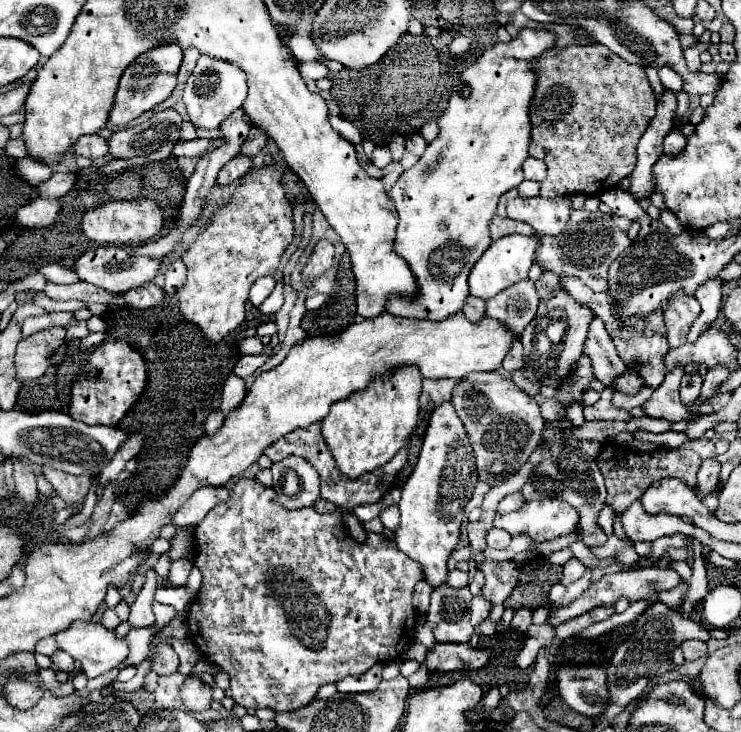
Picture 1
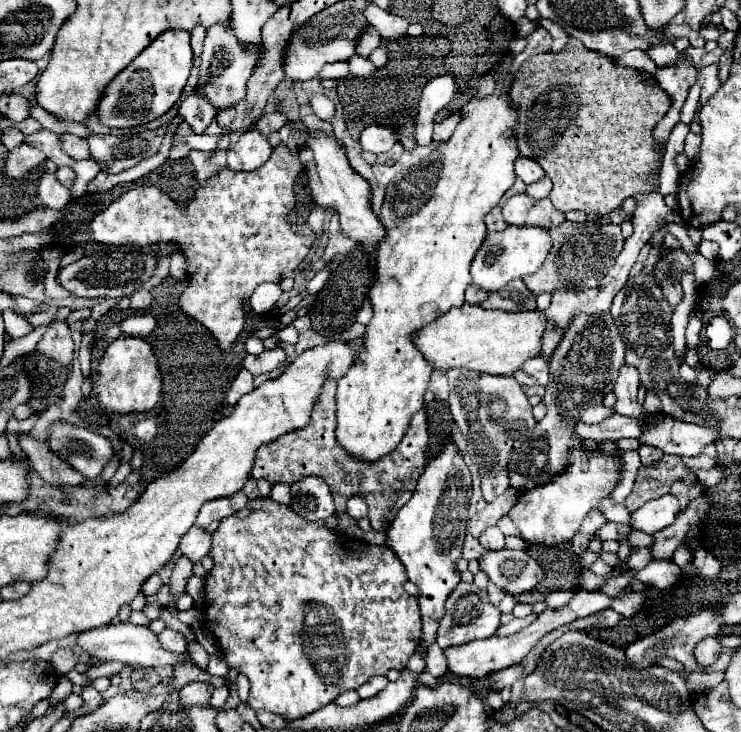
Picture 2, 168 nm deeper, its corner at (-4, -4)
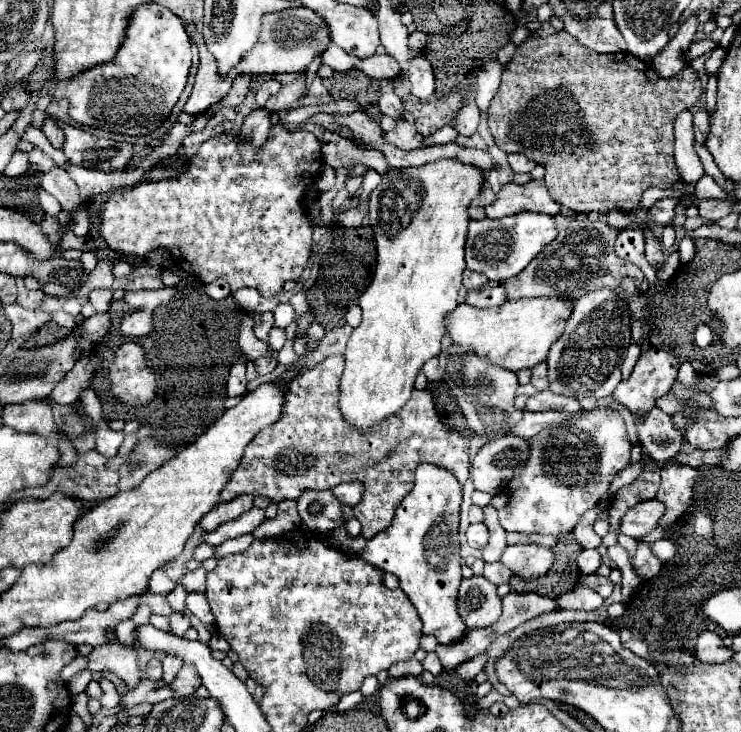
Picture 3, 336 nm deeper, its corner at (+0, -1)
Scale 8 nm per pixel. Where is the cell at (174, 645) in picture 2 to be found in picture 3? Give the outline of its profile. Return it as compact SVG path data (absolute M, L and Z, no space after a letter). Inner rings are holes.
M173 613L169 619L169 625L171 625L171 633L177 637L183 637L185 631L191 627L189 617L185 613Z

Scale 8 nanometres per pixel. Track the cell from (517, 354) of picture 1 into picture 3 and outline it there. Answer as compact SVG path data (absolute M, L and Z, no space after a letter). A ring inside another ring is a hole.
M545 361L531 367L531 385L535 385L539 391L547 389L547 363Z

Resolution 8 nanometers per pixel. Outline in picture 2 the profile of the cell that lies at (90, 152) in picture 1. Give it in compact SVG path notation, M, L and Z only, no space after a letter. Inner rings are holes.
M61 134L59 136L61 140L61 148L73 158L73 160L83 160L83 158L89 158L89 146L83 138L75 136L75 134Z

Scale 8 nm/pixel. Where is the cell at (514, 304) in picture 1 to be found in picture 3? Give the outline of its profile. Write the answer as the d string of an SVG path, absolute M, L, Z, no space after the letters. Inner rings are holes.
M489 281L485 287L481 287L477 291L469 291L465 301L473 307L497 307L507 301L505 283L503 281Z

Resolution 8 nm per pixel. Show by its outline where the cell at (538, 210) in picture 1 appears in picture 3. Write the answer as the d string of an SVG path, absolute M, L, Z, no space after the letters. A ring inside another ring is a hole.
M543 179L529 181L527 185L515 185L509 183L505 189L499 191L495 203L487 205L485 213L491 219L501 219L507 215L515 215L521 211L537 211L547 215L557 215L561 207L549 199L549 193L545 191Z

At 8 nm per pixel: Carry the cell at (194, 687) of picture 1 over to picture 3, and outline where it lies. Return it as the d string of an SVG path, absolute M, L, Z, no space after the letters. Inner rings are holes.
M185 665L181 667L175 681L171 683L171 691L175 697L189 697L199 687L201 687L201 679L199 679L197 671L193 671L193 667L185 667Z

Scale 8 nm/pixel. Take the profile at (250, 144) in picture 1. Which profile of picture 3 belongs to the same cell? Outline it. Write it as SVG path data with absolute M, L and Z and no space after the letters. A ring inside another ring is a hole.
M299 77L295 83L291 85L283 85L281 91L277 95L273 95L267 103L265 103L265 109L273 115L273 113L281 113L281 111L289 111L289 107L299 99L303 97L305 89L303 89L303 83L305 79Z

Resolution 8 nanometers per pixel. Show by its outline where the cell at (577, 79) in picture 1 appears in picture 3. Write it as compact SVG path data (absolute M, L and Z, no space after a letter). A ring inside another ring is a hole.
M559 31L555 35L549 37L529 37L525 43L521 43L521 47L517 49L515 57L511 59L511 63L505 67L503 77L501 77L501 87L495 93L493 101L491 101L491 111L489 111L489 129L495 137L495 143L499 149L503 149L505 153L523 153L529 159L533 159L535 163L543 165L547 169L545 175L545 185L549 189L549 195L555 203L559 203L561 207L569 207L577 213L599 213L599 215L607 215L611 209L621 209L621 211L631 211L639 205L641 195L645 189L651 187L659 187L659 189L669 189L677 179L677 167L673 163L673 121L677 117L677 113L681 113L683 109L691 109L697 99L701 97L703 87L701 81L697 77L697 73L687 67L681 75L677 75L677 79L661 79L657 77L657 73L641 59L629 55L629 53L597 53L591 51L583 45L577 43L577 39L573 39L567 31ZM577 123L583 123L583 141L577 143Z

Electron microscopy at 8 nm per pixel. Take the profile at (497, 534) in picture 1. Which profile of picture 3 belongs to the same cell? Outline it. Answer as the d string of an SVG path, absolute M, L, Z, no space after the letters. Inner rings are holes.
M485 523L469 525L469 529L467 529L467 541L469 541L471 547L483 549L487 545L487 539L489 539L489 529L487 529Z

